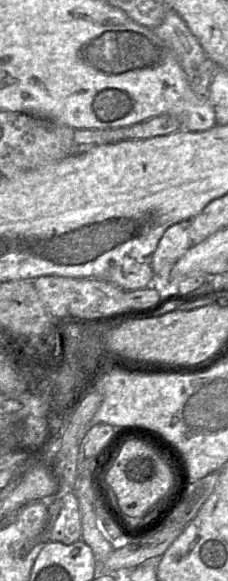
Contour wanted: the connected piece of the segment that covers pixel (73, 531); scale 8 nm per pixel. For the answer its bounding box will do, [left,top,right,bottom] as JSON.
[49,492,82,544]

